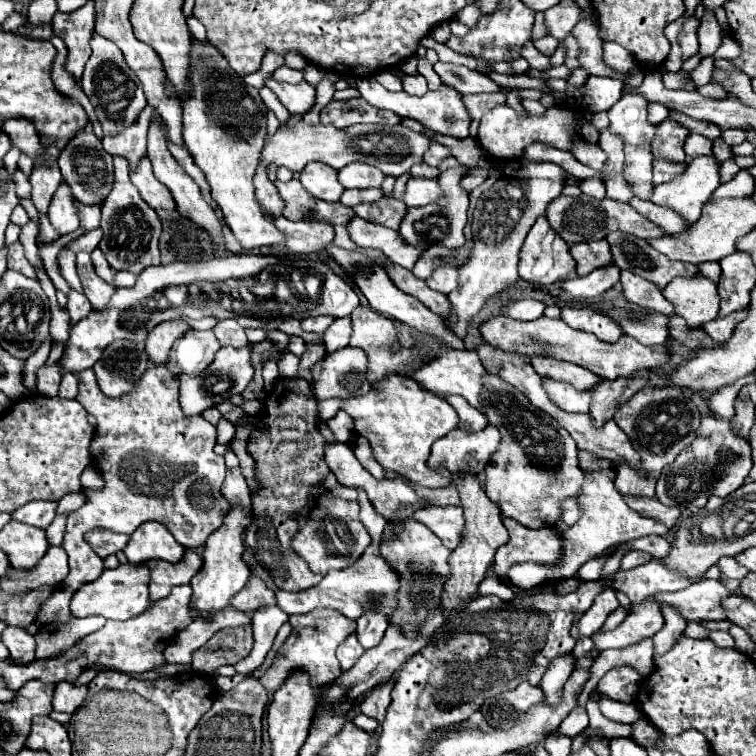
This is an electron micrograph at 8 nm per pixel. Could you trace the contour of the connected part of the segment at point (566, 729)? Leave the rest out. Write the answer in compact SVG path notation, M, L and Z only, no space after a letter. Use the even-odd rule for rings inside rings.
M575 707L567 719L559 725L559 733L567 733L569 737L577 737L587 729L587 711L585 707Z

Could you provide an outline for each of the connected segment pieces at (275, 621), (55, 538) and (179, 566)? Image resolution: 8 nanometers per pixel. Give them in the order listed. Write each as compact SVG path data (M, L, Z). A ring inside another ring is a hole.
M263 607L251 615L255 643L253 643L249 657L245 657L243 663L235 665L237 673L251 673L253 669L257 669L265 661L265 655L271 651L279 627L287 619L289 619L289 615L285 611L281 611L279 607Z
M65 513L55 515L53 523L45 529L47 541L49 541L51 545L61 545L61 541L63 541L63 533L65 533L65 521L67 521L67 515L65 515Z
M187 551L179 563L167 563L161 559L145 563L149 567L149 601L155 603L171 593L175 585L185 585L201 569L197 553Z

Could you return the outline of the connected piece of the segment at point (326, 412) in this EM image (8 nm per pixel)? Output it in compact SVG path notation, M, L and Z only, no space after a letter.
M391 375L379 381L375 387L371 387L371 391L363 397L351 399L333 397L327 401L319 401L317 421L321 423L331 419L339 409L347 411L353 417L355 431L365 439L369 439L375 459L385 469L393 469L405 475L407 479L431 489L447 487L453 483L453 475L448 470L442 468L439 472L427 465L433 441L457 429L459 423L457 411L443 397L429 393L409 377Z

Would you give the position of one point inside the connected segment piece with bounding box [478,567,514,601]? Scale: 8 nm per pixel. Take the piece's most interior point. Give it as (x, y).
(491, 585)

